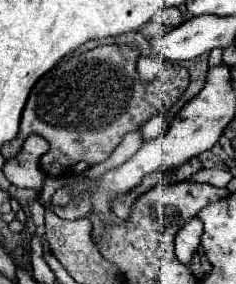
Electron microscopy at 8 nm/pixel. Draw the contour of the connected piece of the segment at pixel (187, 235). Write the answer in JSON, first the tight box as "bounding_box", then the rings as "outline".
{"bounding_box":[176,218,202,266],"outline":[[[192,218],[178,234],[176,234],[176,256],[184,266],[190,266],[192,254],[200,246],[202,236],[202,222],[198,218]]]}

